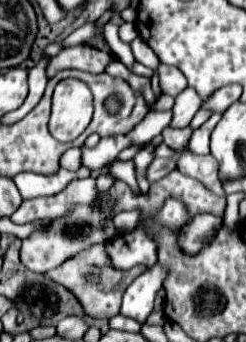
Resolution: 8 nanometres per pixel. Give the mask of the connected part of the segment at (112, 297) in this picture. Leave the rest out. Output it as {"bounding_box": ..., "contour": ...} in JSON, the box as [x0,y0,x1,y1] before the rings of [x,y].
{"bounding_box":[45,243,147,319],"contour":[[[95,243],[87,251],[81,251],[75,257],[69,257],[63,265],[59,265],[55,271],[47,271],[45,275],[49,279],[53,279],[55,283],[63,285],[65,289],[69,289],[79,299],[79,303],[83,305],[85,317],[111,319],[119,313],[121,297],[123,297],[127,285],[131,285],[139,277],[139,273],[143,273],[145,269],[147,269],[145,265],[135,265],[127,271],[115,269],[111,265],[111,259],[109,259],[107,251],[105,251],[105,243]]]}

